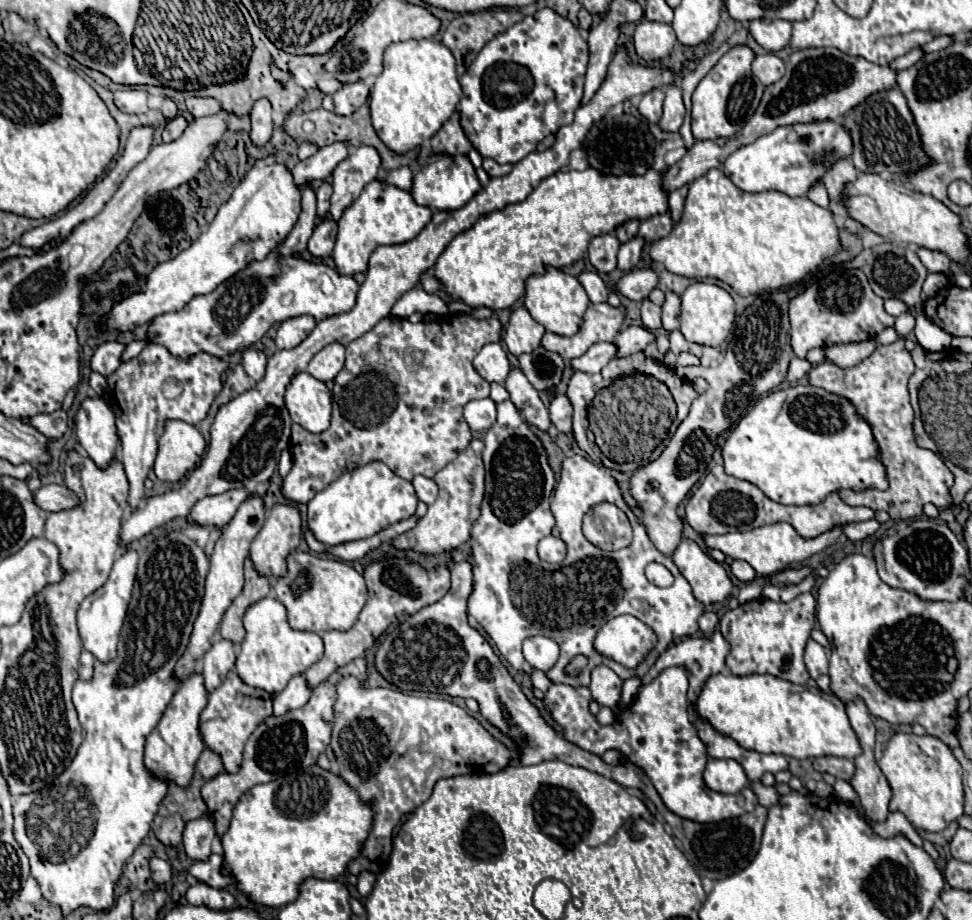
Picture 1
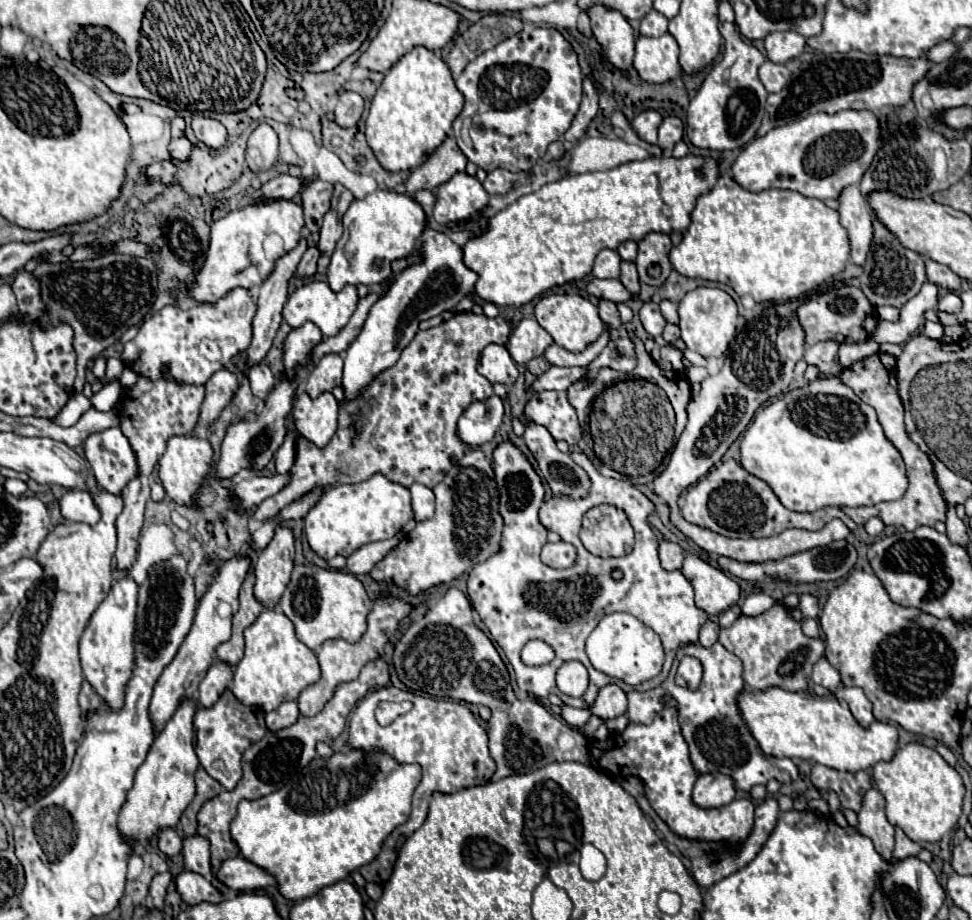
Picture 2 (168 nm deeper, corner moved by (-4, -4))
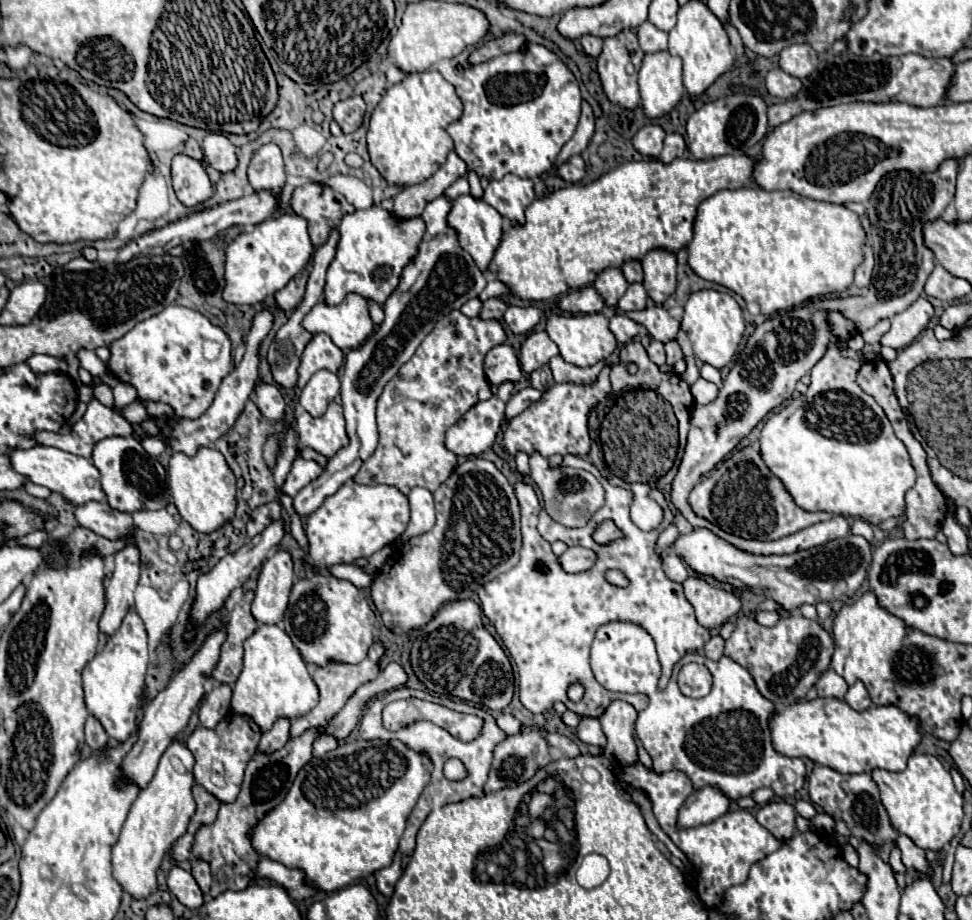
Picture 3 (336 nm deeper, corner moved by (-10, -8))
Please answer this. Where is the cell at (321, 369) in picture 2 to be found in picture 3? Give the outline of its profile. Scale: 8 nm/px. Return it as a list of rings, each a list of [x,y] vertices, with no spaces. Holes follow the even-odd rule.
[[[318,370],[302,390],[298,404],[312,416],[324,414],[330,400],[340,394],[340,378],[336,372]]]

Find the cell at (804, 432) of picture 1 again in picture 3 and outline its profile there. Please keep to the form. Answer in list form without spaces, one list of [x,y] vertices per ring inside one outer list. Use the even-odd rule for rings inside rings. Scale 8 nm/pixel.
[[[832,340],[824,356],[812,368],[808,392],[778,408],[764,424],[760,434],[760,456],[802,510],[860,516],[870,524],[880,524],[886,518],[904,514],[904,494],[914,486],[916,472],[910,464],[906,446],[894,436],[884,410],[856,384],[860,366],[860,360],[848,358],[844,348]]]

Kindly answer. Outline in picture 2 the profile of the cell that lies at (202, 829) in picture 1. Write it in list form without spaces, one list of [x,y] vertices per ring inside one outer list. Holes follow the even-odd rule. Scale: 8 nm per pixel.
[[[190,836],[183,842],[182,855],[186,870],[198,872],[206,880],[208,880],[208,876],[212,876],[210,874],[210,844],[208,844],[208,840],[204,840],[202,836]]]

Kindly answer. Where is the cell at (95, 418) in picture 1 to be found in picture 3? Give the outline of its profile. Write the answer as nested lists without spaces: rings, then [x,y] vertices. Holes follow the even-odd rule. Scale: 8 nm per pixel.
[[[110,436],[94,446],[92,462],[100,470],[102,490],[114,510],[134,512],[134,510],[158,510],[170,500],[166,492],[166,472],[162,464],[152,458],[142,444],[132,436]]]

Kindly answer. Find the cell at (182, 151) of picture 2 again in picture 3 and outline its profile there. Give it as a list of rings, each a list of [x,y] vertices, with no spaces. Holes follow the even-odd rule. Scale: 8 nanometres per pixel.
[[[178,154],[172,160],[172,184],[178,200],[186,206],[202,204],[214,192],[204,166],[186,154]]]

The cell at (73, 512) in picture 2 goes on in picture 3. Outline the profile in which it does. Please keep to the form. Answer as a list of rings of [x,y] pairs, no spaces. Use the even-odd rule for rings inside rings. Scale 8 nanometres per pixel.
[[[86,502],[74,508],[74,516],[80,526],[92,530],[94,534],[100,534],[108,540],[116,540],[126,536],[134,530],[132,516],[126,512],[118,512],[102,502]]]

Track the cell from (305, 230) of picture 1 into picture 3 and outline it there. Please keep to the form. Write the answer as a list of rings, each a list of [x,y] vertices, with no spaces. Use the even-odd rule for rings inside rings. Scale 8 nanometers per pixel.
[[[268,308],[260,310],[260,312],[254,316],[252,328],[250,328],[248,338],[246,338],[246,354],[244,354],[242,362],[222,380],[222,384],[220,384],[220,388],[218,388],[218,394],[216,394],[212,406],[210,406],[200,418],[196,418],[196,420],[180,420],[180,422],[176,422],[176,424],[172,426],[168,444],[170,444],[170,448],[172,448],[174,452],[184,452],[184,454],[188,454],[188,456],[194,456],[196,450],[198,450],[198,446],[212,446],[212,442],[216,442],[222,434],[226,434],[226,432],[234,426],[238,414],[242,412],[246,400],[252,396],[254,386],[256,386],[256,382],[258,382],[258,378],[260,378],[260,376],[258,376],[260,346],[262,346],[262,342],[266,340],[268,332],[272,330],[272,324],[274,324],[274,314],[272,314]]]

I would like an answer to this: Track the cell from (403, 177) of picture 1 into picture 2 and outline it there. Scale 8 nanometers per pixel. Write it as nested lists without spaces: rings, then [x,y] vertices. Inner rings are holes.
[[[420,190],[420,192],[416,192],[414,196],[416,196],[416,200],[422,204],[424,212],[430,214],[432,208],[434,208],[434,204],[436,204],[436,196],[434,196],[434,192],[432,192],[432,190]]]

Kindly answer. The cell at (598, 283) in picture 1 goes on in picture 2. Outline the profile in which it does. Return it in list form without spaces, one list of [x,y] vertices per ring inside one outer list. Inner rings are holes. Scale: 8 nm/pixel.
[[[600,300],[598,302],[598,308],[600,308],[600,318],[604,324],[608,324],[610,330],[618,328],[622,322],[620,322],[620,314],[618,314],[618,308],[614,302],[608,302],[608,300]]]

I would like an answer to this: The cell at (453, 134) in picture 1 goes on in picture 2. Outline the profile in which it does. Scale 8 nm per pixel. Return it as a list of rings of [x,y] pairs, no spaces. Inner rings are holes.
[[[448,136],[420,168],[412,170],[406,180],[406,192],[414,194],[422,188],[434,190],[436,186],[448,182],[456,172],[462,172],[466,162],[466,156],[456,148],[456,138]]]

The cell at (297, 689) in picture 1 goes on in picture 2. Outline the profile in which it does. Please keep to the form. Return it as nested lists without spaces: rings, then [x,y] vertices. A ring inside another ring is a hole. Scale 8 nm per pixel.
[[[290,700],[290,702],[284,702],[280,704],[276,710],[272,710],[270,714],[266,714],[266,728],[270,732],[276,732],[276,730],[282,730],[282,728],[288,728],[292,726],[296,720],[298,720],[298,708],[296,708],[296,702]]]

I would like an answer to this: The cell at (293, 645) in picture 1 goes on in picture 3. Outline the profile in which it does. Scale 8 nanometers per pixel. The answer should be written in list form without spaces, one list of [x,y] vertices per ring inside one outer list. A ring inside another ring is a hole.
[[[260,624],[244,642],[244,668],[234,684],[232,710],[250,716],[262,730],[268,730],[276,718],[304,716],[314,704],[318,704],[318,686],[286,630],[274,624]]]

